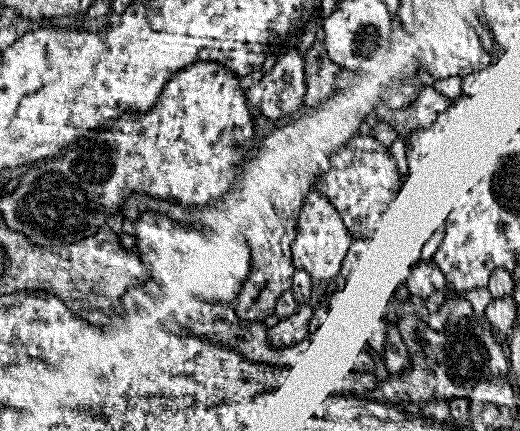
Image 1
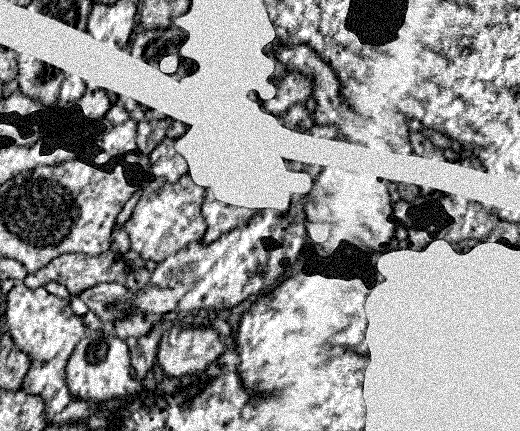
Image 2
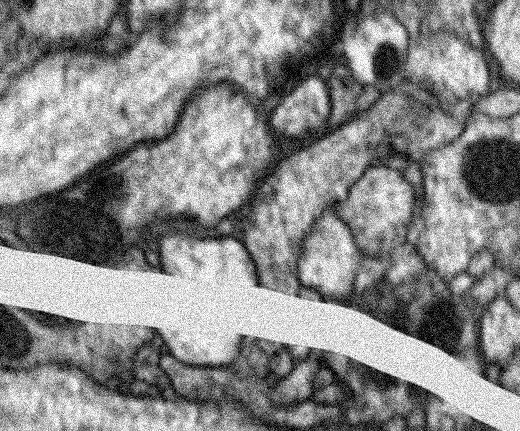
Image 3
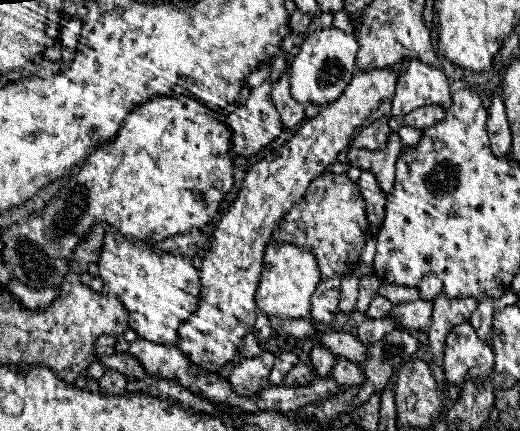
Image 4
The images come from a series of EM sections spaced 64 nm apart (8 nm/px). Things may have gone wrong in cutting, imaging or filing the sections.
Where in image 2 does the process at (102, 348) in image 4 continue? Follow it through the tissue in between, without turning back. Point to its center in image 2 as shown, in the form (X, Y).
(407, 188)

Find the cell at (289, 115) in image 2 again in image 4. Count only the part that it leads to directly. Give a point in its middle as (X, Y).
(250, 347)

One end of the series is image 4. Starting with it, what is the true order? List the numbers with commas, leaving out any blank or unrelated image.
4, 1, 3, 2

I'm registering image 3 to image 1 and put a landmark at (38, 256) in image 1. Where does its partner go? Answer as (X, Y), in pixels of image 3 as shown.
(57, 333)

